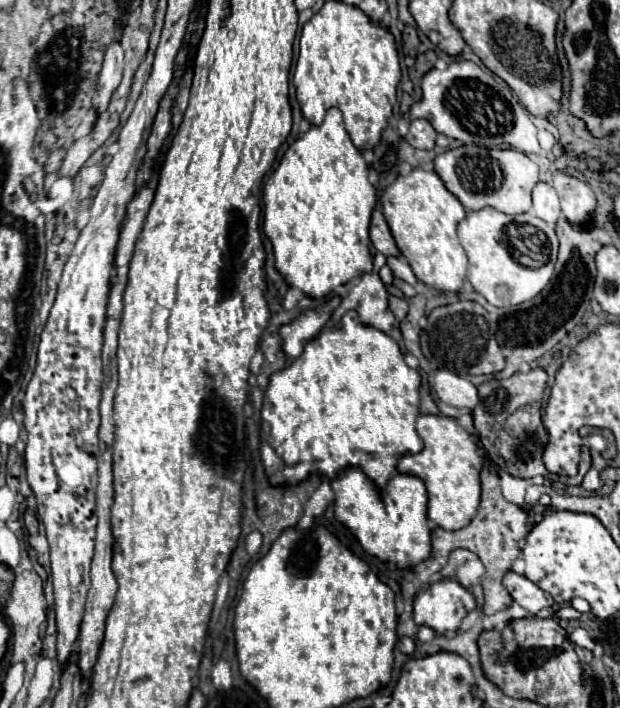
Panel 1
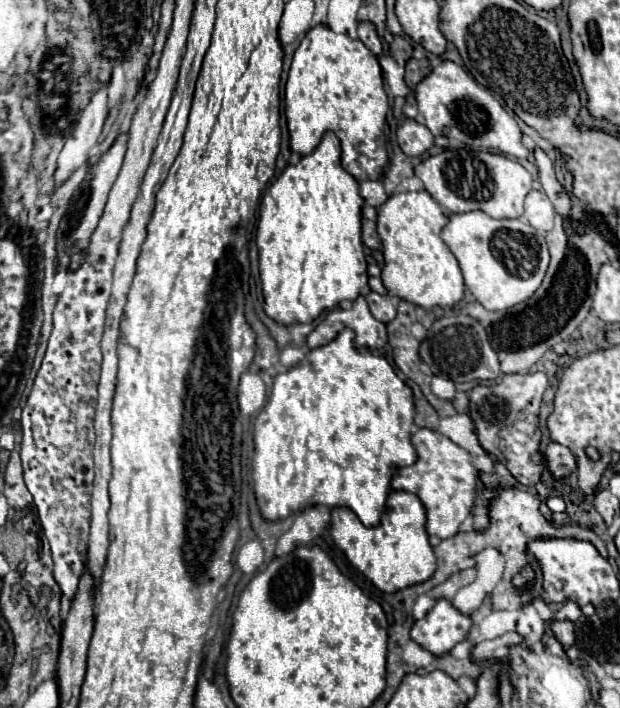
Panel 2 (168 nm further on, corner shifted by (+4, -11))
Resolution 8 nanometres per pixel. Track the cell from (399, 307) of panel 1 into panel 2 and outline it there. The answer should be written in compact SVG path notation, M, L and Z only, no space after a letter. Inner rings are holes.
M370 292L366 296L366 302L370 306L370 312L376 320L382 320L384 324L388 324L390 320L394 320L396 316L396 304L398 300L394 296L382 296L382 294L376 294L376 292Z

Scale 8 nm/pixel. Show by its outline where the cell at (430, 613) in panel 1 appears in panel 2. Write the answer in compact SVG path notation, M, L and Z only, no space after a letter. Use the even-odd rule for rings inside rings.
M438 600L424 618L414 622L410 636L434 656L442 656L468 636L470 626L468 616L460 614L448 600Z

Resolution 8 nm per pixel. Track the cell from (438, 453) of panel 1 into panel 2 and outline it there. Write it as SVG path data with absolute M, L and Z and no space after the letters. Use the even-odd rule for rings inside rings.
M416 430L412 434L412 446L418 452L418 460L412 466L400 468L392 476L390 486L392 490L412 492L422 500L428 516L428 534L438 536L442 540L450 538L458 532L458 526L464 522L464 518L470 514L470 508L474 506L476 490L480 483L478 472L472 465L470 454L436 430Z

